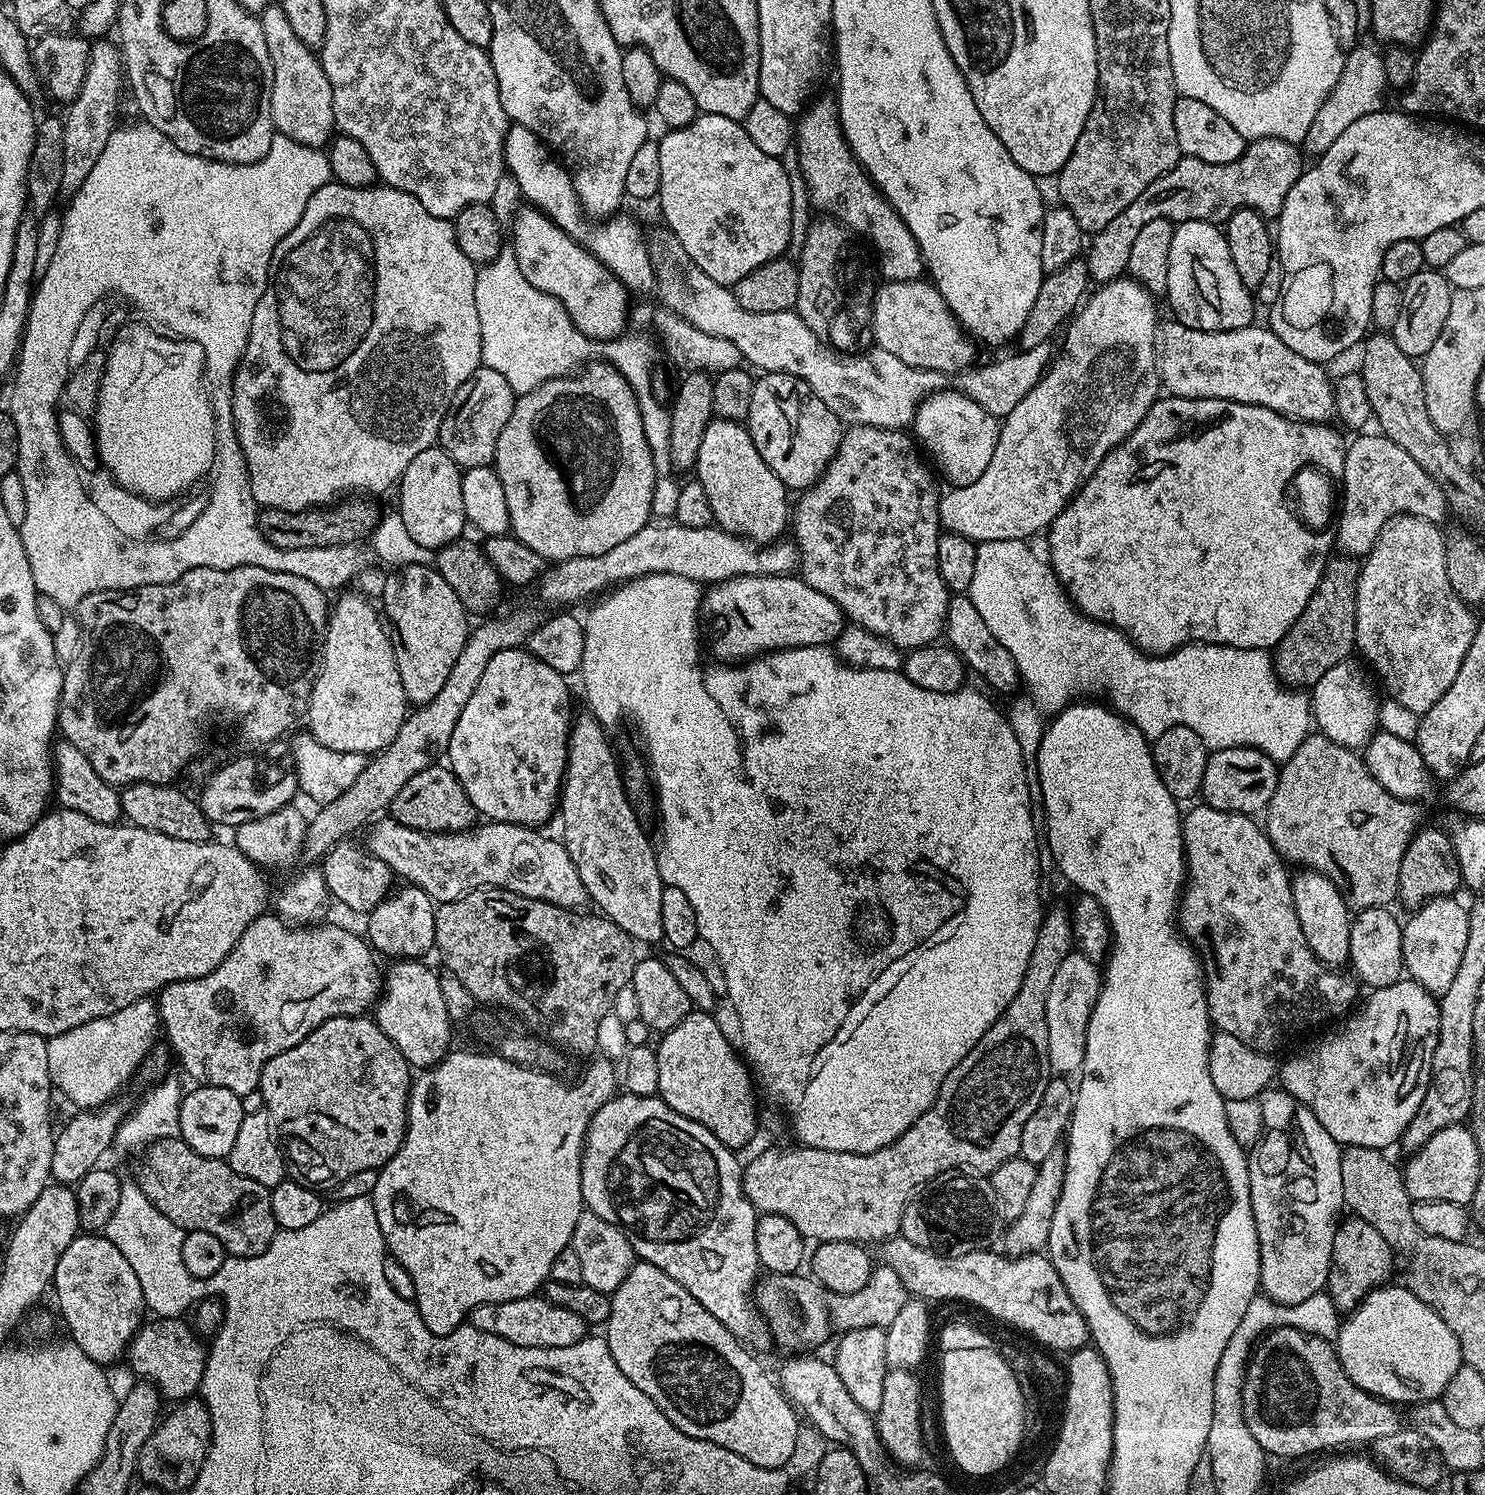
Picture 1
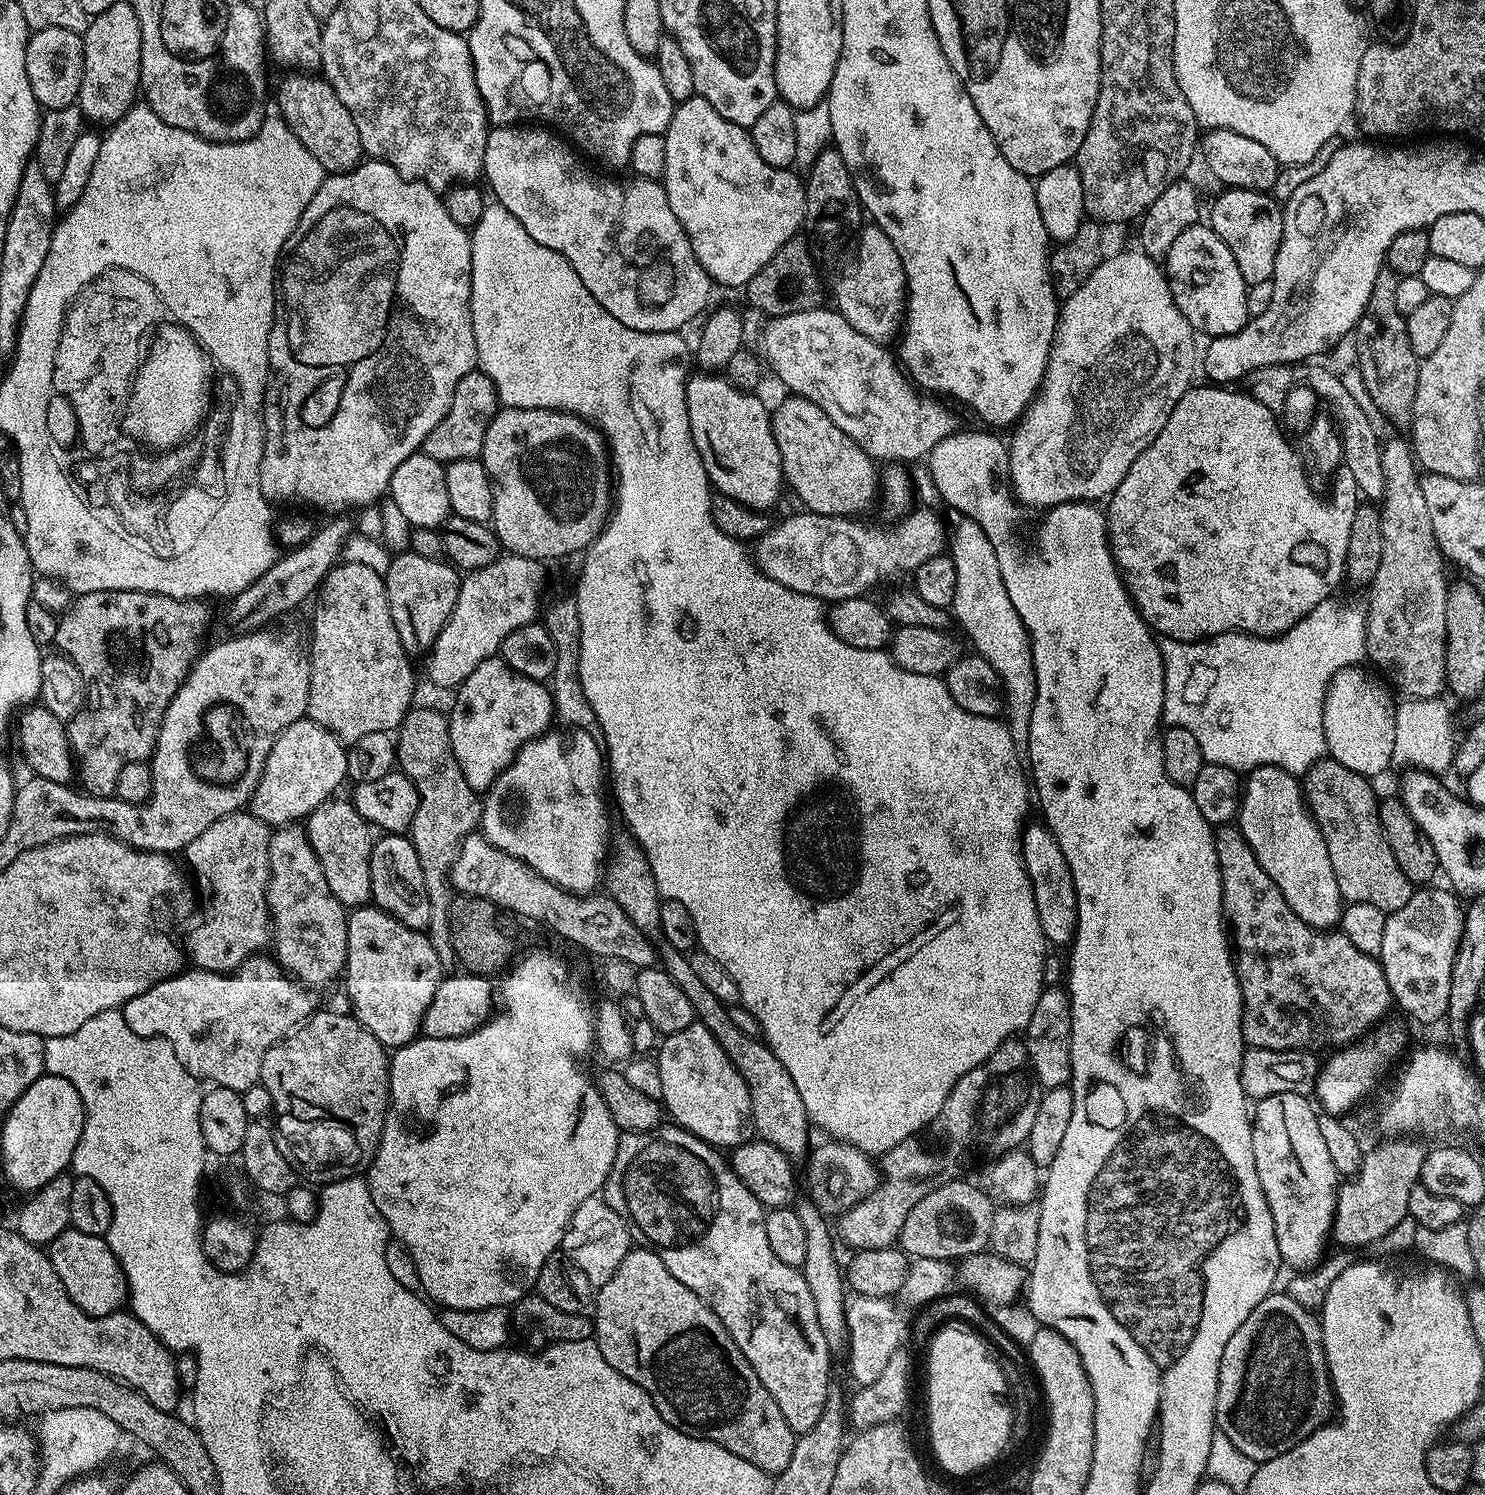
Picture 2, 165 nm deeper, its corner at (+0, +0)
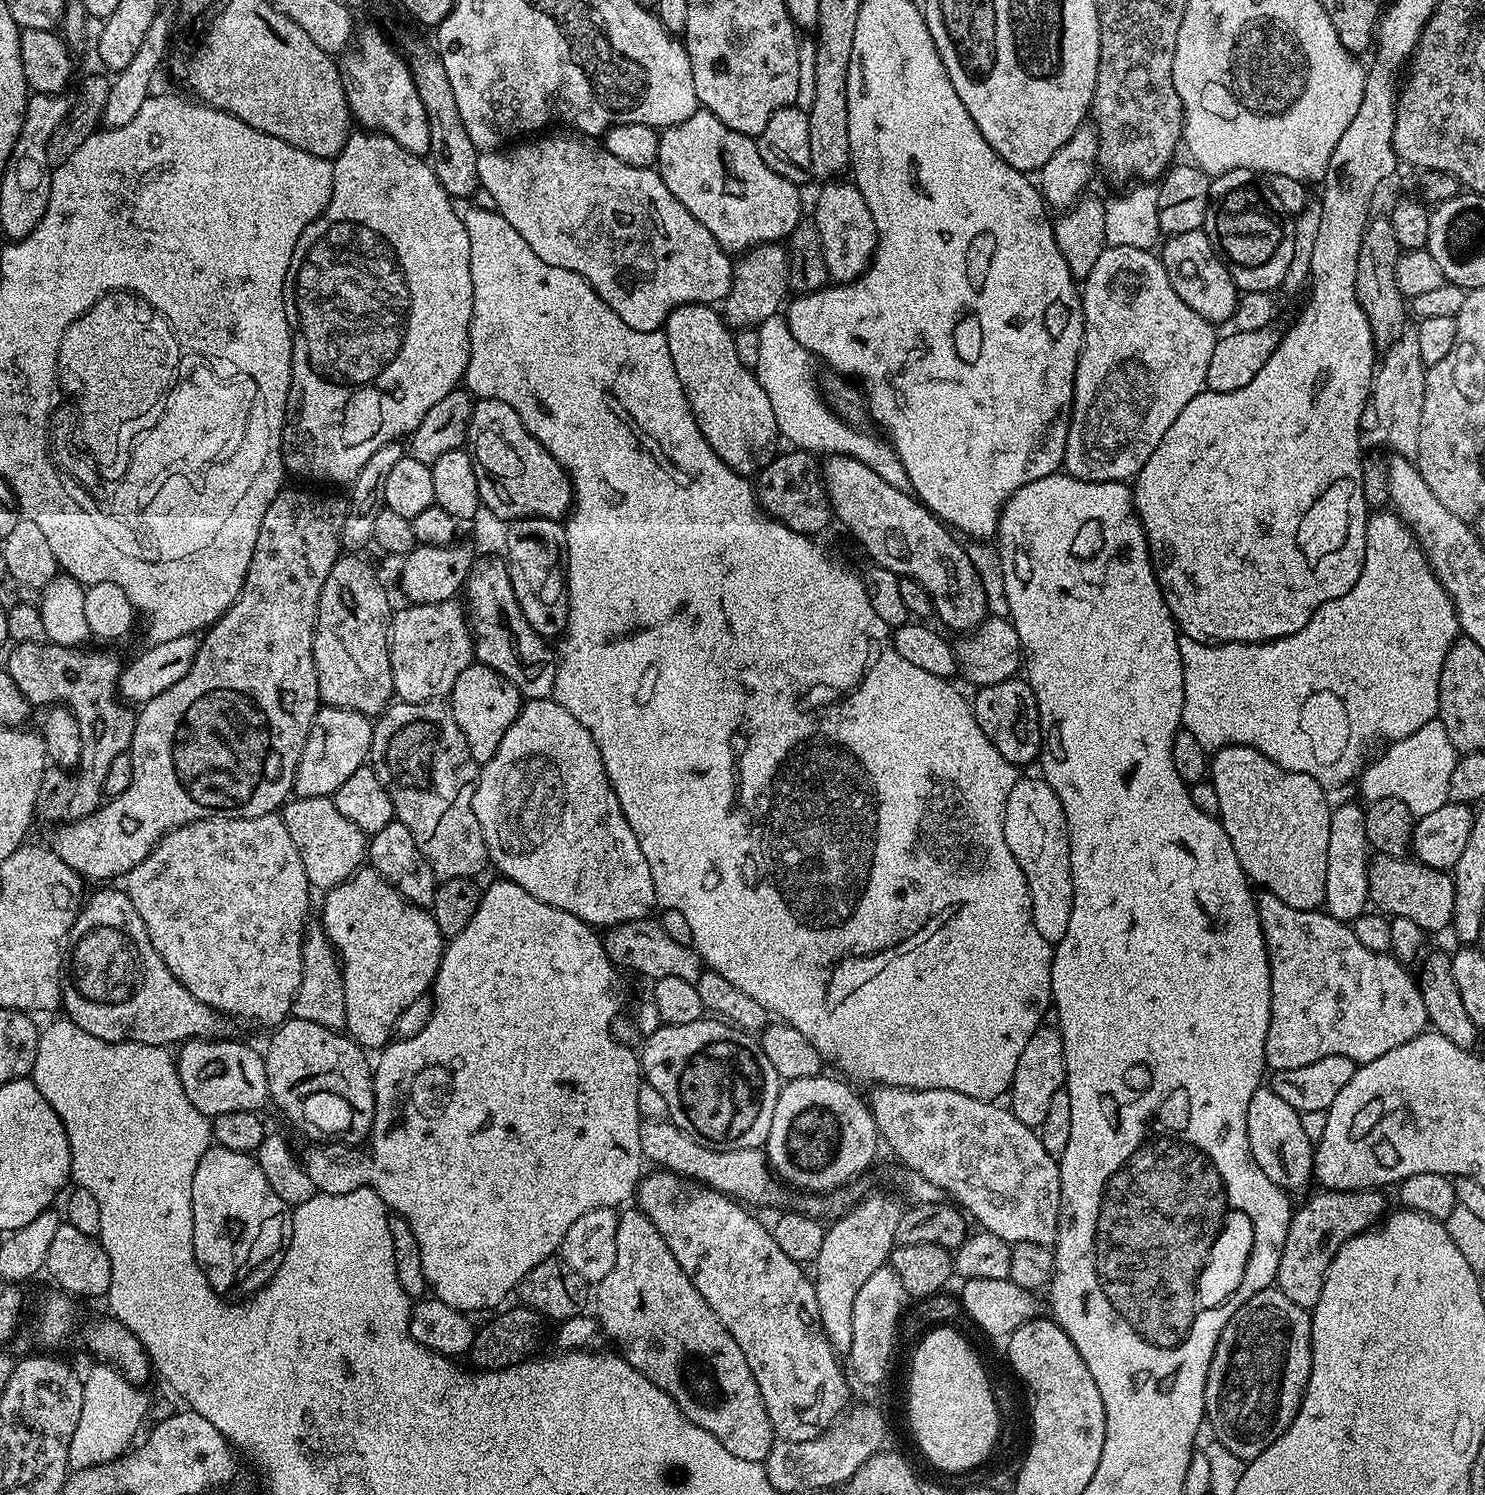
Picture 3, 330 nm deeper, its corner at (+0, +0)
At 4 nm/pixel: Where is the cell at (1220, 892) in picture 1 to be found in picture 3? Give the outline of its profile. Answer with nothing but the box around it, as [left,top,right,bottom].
[1256,890,1429,1072]

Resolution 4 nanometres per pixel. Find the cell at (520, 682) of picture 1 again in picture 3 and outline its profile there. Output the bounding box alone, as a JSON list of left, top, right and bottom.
[450,662,522,766]

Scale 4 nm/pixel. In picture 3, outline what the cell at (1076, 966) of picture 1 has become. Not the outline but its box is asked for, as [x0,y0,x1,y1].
[1010,1026,1065,1130]

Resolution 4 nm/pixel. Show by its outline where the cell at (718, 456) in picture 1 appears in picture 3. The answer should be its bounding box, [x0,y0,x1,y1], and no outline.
[662,304,778,477]

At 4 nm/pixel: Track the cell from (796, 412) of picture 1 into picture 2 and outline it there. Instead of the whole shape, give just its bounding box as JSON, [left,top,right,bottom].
[771,394,878,517]

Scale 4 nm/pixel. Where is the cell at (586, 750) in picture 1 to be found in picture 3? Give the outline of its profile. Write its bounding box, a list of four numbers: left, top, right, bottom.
[505,517,568,640]

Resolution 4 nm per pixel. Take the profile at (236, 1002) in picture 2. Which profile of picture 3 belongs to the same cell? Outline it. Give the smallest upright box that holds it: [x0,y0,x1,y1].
[62,886,230,1046]

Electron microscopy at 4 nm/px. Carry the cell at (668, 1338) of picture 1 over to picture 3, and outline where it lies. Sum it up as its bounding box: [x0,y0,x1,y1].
[594,1207,774,1462]

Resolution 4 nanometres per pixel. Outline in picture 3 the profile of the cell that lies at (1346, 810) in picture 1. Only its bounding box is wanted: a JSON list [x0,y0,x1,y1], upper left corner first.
[1368,854,1454,934]

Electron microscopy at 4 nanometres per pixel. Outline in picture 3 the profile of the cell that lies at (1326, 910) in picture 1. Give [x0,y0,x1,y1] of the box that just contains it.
[1210,744,1330,911]

